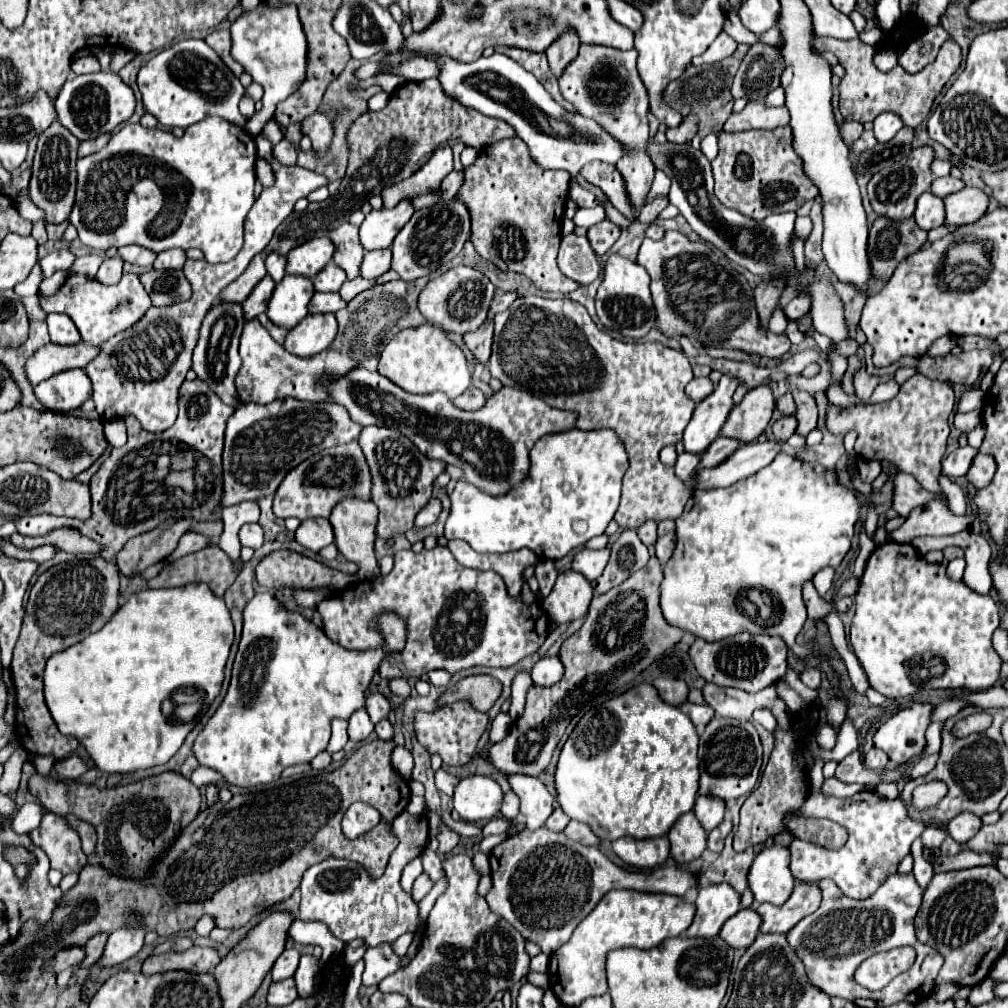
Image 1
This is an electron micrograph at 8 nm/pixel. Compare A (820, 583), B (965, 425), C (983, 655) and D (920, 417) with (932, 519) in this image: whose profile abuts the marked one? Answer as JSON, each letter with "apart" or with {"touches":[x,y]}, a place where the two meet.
{"A":"apart","B":"apart","C":{"touches":[899,542]},"D":{"touches":[942,501]}}

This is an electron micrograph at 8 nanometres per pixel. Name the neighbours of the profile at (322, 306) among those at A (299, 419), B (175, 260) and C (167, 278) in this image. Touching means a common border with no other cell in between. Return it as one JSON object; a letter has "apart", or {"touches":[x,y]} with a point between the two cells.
{"A":"apart","B":"apart","C":"apart"}

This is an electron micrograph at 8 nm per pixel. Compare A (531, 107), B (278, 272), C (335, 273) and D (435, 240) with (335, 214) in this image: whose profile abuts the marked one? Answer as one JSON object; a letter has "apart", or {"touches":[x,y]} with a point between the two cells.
{"A":{"touches":[475,109]},"B":{"touches":[269,254]},"C":"apart","D":"apart"}

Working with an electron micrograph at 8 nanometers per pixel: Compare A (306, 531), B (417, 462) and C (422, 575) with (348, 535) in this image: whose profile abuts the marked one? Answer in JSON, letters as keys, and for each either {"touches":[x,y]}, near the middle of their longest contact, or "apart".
{"A":{"touches":[332,529]},"B":{"touches":[377,517]},"C":{"touches":[369,579]}}

